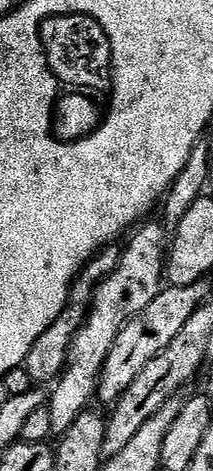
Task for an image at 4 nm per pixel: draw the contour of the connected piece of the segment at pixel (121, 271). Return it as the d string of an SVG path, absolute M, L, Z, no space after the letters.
M141 223L127 237L128 245L123 245L118 266L97 286L96 293L92 295L88 317L84 319L68 351L68 365L51 389L52 428L56 434L64 433L76 421L80 412L91 405L88 403L97 395L100 375L114 346L114 338L118 338L124 326L142 310L146 310L146 306L150 306L150 302L154 302L162 290L166 280L166 233L163 223L148 223Z

